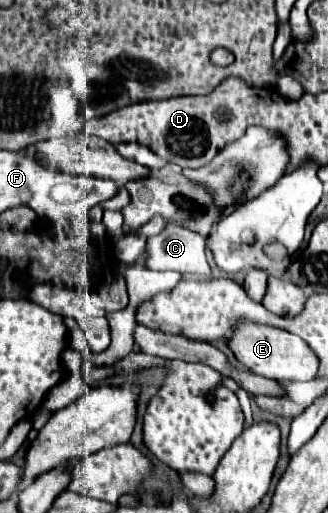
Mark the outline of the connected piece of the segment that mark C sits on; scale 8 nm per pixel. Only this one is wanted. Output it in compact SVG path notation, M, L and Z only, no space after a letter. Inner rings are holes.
M166 221L158 235L146 243L146 265L154 271L180 271L180 273L210 273L206 261L206 239L176 221Z

